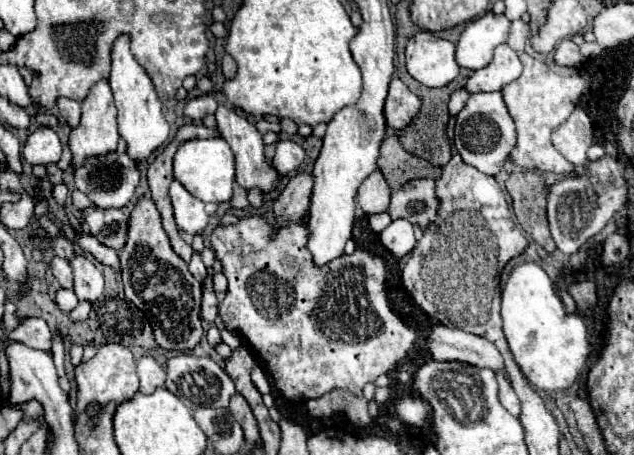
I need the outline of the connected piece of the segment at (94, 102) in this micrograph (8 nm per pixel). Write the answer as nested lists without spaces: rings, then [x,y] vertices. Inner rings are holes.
[[[101,80],[99,84],[93,86],[85,102],[81,102],[81,120],[79,126],[75,126],[69,134],[69,148],[71,148],[71,166],[83,166],[85,160],[95,158],[95,156],[105,156],[109,152],[115,152],[119,140],[117,132],[117,110],[113,104],[113,94],[109,88],[107,80]]]

